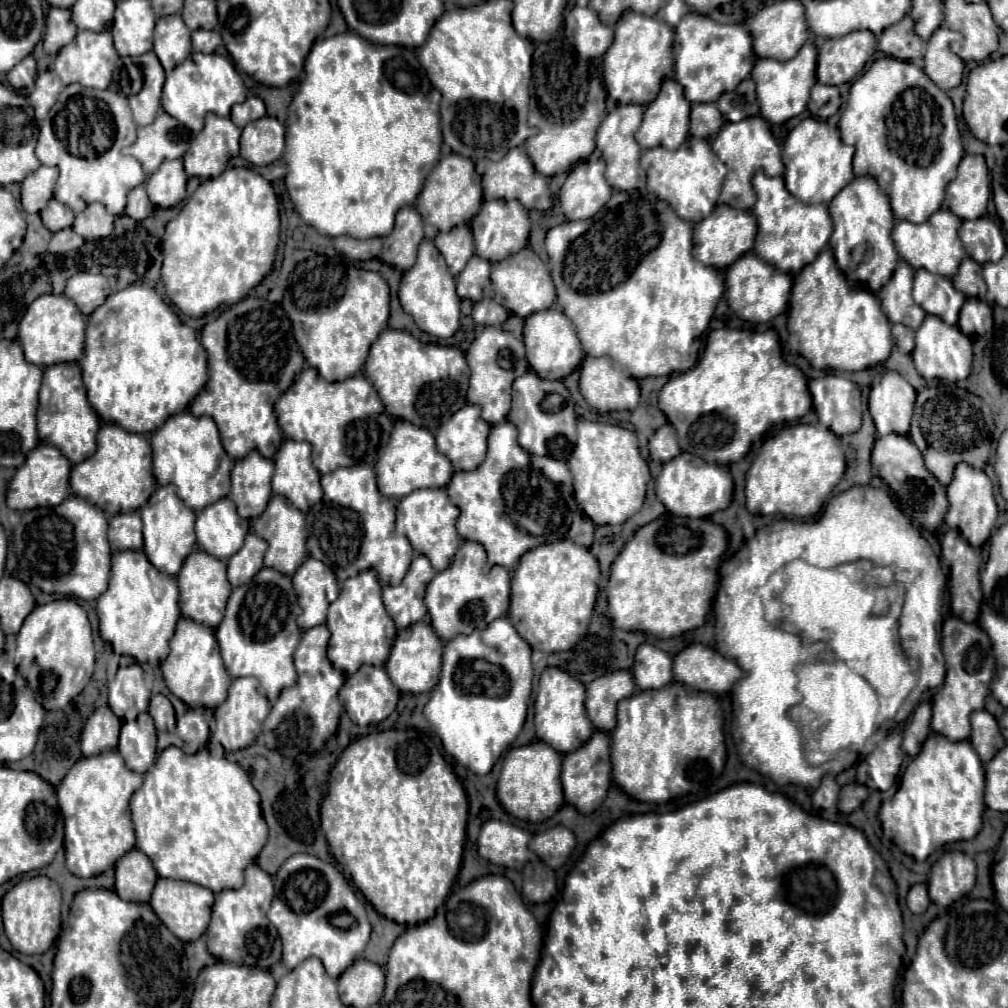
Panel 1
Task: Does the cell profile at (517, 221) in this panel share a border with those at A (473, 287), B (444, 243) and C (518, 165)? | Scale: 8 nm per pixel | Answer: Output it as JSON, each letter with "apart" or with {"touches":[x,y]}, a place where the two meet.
{"A":{"touches":[483,258]},"B":{"touches":[472,238]},"C":{"touches":[508,199]}}

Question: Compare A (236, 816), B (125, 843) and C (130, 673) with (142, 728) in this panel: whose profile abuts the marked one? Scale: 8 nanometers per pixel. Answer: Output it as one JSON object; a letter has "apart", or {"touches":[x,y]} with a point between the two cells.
{"A":{"touches":[153,765]},"B":{"touches":[125,763]},"C":{"touches":[135,717]}}

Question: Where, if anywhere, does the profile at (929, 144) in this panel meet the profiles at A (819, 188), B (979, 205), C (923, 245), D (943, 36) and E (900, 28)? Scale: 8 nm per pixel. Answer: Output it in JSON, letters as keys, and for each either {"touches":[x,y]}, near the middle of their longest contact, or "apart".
{"A":{"touches":[850,145]},"B":{"touches":[951,179]},"C":{"touches":[919,222]},"D":{"touches":[932,81]},"E":{"touches":[900,58]}}

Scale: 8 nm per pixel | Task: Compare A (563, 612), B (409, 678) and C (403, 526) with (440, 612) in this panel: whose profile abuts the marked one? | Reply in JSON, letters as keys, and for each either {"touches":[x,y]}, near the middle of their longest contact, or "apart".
{"A":{"touches":[510,593]},"B":{"touches":[434,632]},"C":{"touches":[453,558]}}

